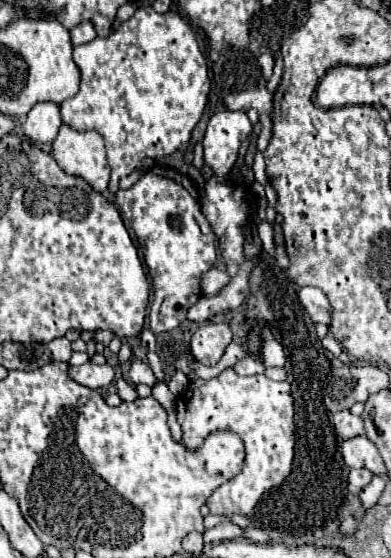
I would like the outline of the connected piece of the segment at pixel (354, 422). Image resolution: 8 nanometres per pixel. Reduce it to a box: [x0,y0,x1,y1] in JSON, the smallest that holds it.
[333,410,365,438]

